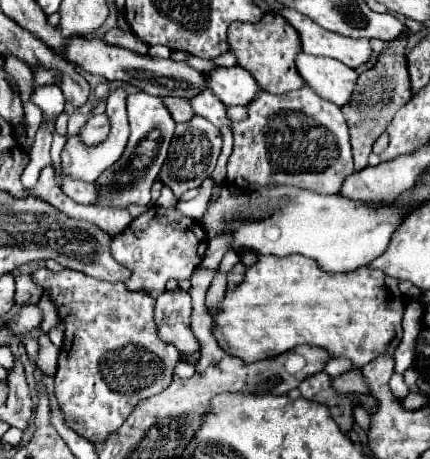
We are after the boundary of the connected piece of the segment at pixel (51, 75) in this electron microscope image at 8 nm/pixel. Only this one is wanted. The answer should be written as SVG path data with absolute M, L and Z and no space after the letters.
M42 65L32 67L32 93L42 85L58 85L62 79L62 73L58 69L46 69Z

